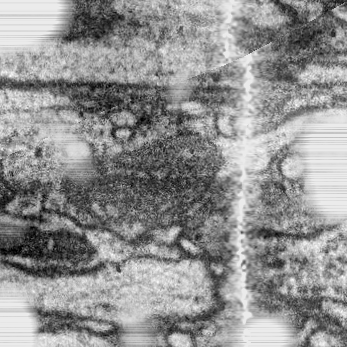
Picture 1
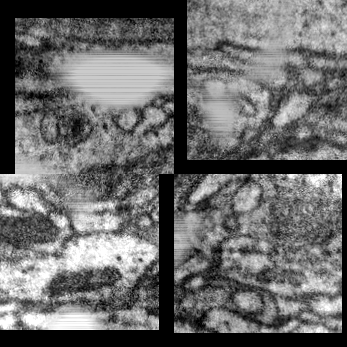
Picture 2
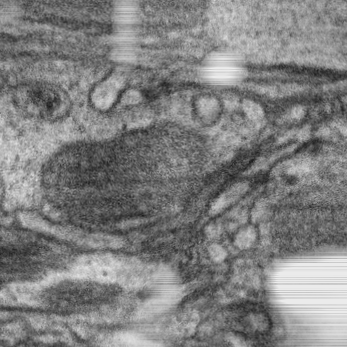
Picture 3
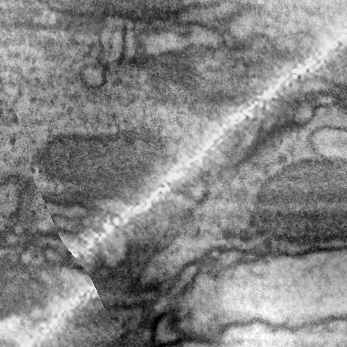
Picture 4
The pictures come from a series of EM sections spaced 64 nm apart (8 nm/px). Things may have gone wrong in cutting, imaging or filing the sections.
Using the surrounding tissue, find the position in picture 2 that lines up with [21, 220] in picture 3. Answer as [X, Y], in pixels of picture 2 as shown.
[19, 199]

